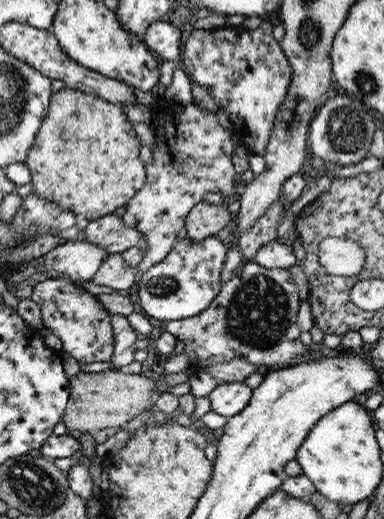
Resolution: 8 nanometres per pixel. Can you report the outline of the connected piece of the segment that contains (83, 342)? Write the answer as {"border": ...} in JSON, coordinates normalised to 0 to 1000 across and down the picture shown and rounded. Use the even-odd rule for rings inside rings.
{"border":[[[117,538],[94,545],[81,555],[76,576],[102,590],[107,624],[138,640],[141,647],[159,659],[159,676],[174,678],[208,701],[234,701],[234,697],[284,697],[294,680],[294,636],[289,630],[289,609],[284,601],[250,578],[250,572],[219,561],[203,549],[193,549],[167,538]]]}

